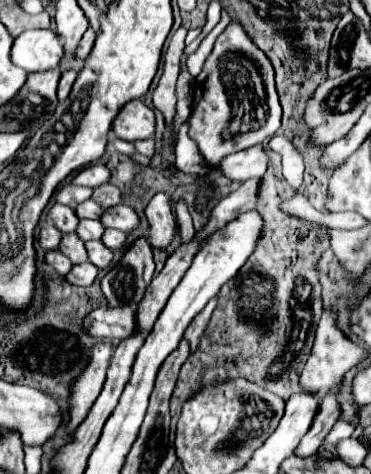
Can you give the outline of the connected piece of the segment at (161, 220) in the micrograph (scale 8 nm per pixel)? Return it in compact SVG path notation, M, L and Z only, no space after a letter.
M157 193L147 209L145 217L149 221L149 243L155 249L167 249L177 233L177 221L169 205L169 197L165 193Z

